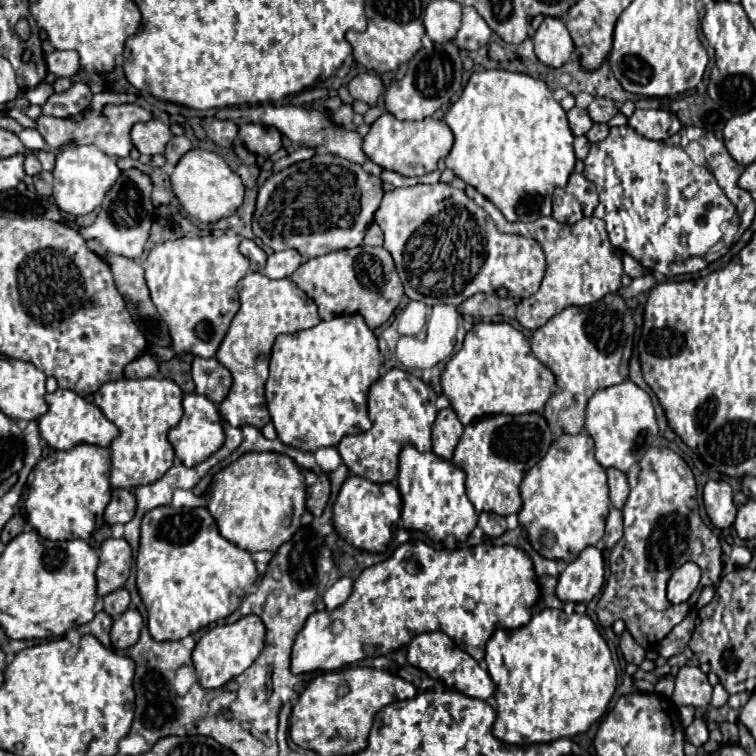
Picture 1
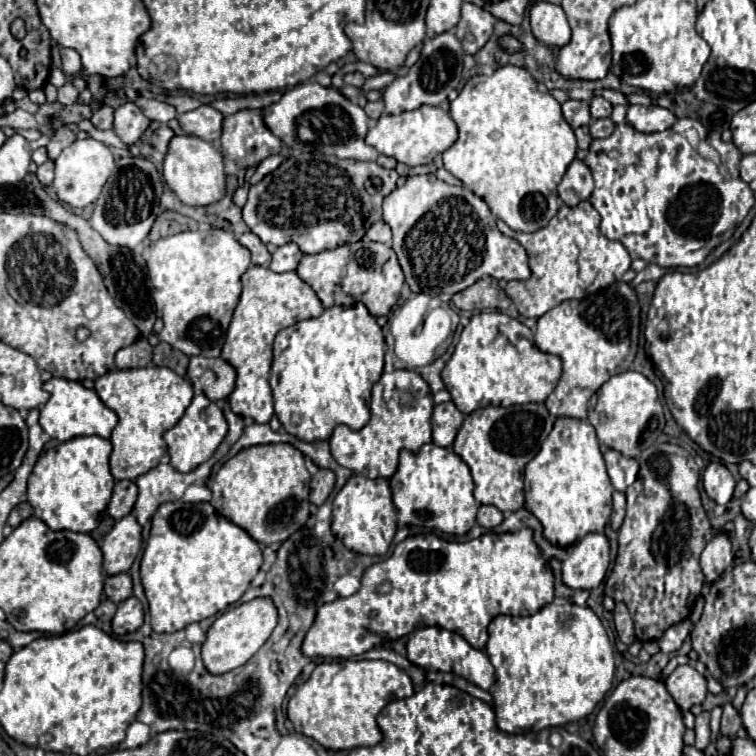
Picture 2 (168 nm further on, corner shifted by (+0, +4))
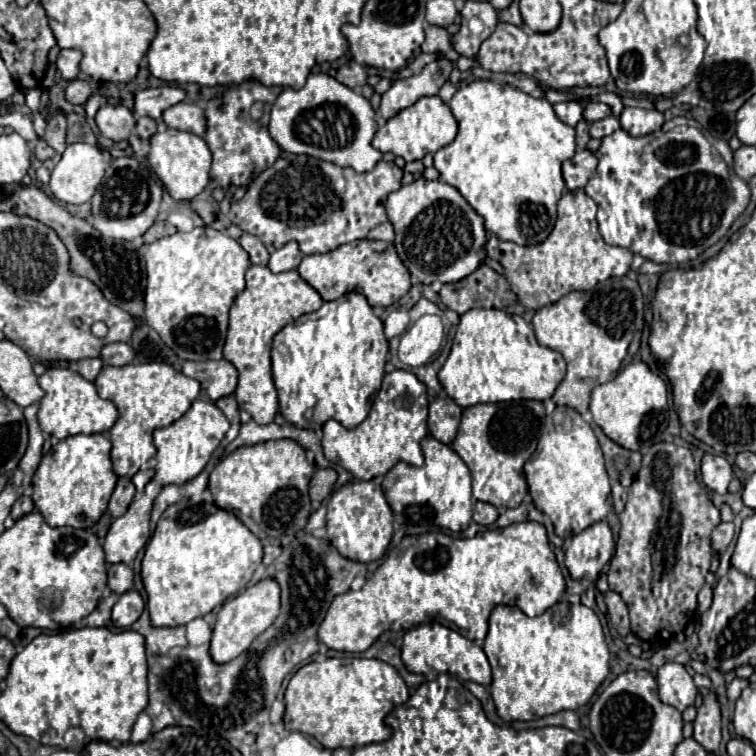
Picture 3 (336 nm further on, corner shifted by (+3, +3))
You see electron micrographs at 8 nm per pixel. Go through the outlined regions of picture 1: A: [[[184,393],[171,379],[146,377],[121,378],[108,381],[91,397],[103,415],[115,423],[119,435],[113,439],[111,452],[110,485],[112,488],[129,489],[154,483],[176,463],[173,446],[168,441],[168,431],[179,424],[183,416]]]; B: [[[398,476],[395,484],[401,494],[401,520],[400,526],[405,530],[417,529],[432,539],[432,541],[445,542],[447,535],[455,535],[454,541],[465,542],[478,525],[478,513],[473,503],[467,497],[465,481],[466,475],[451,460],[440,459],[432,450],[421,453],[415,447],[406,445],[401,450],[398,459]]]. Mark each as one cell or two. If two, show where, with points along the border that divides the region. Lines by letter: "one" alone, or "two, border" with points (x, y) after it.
A: one
B: one

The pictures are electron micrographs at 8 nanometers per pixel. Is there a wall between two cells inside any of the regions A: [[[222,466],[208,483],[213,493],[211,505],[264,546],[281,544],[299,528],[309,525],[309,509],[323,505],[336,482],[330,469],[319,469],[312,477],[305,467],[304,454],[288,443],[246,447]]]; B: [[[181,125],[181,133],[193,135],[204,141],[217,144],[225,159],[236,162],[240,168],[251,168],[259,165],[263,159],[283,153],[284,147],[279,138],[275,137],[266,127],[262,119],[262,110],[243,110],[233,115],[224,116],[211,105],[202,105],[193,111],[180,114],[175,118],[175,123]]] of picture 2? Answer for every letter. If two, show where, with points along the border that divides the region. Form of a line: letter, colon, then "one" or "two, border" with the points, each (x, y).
A: two, border (312, 477), (309, 480), (308, 494), (311, 507)
B: two, border (225, 116), (222, 119), (222, 131), (218, 143)

